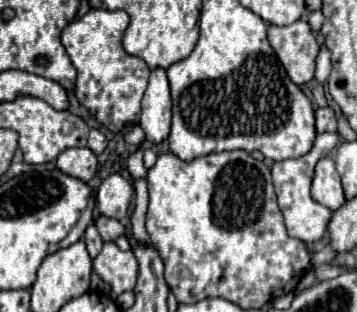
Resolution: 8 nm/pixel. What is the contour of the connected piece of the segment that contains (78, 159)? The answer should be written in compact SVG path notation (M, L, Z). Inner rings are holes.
M67 148L57 156L57 168L69 176L89 182L97 172L97 158L89 148Z

